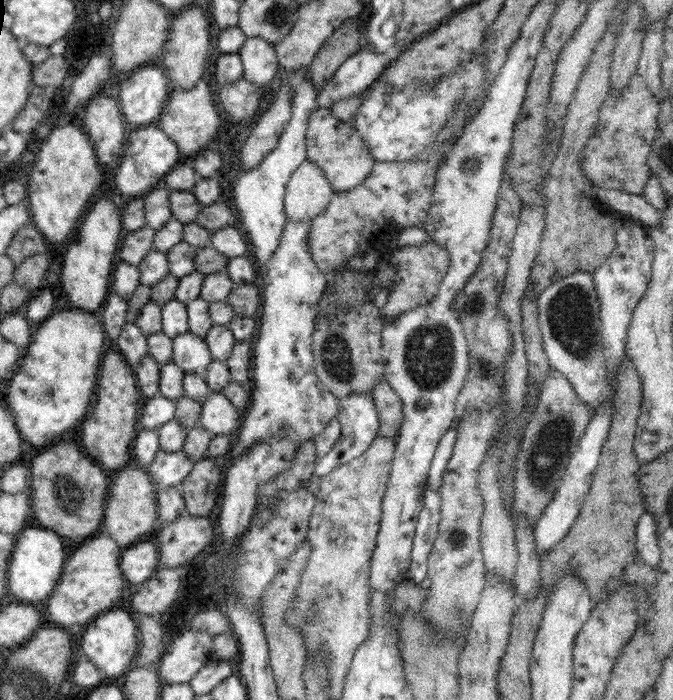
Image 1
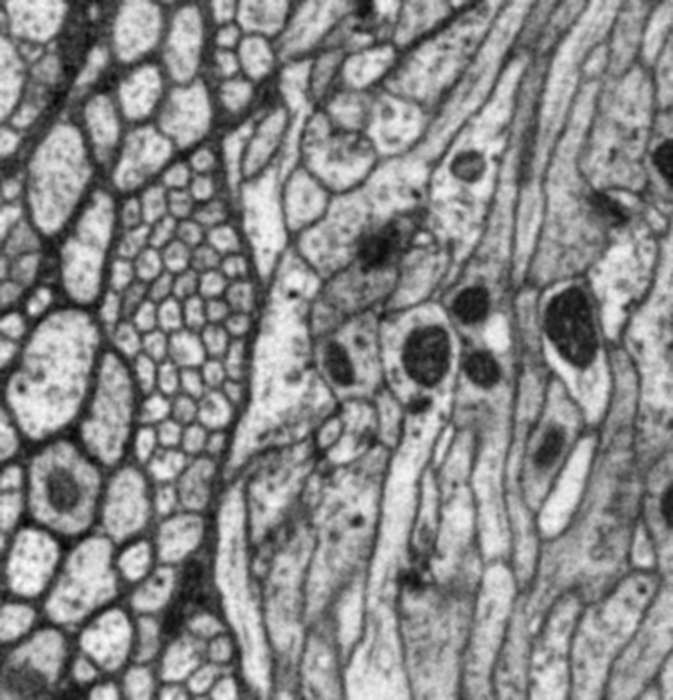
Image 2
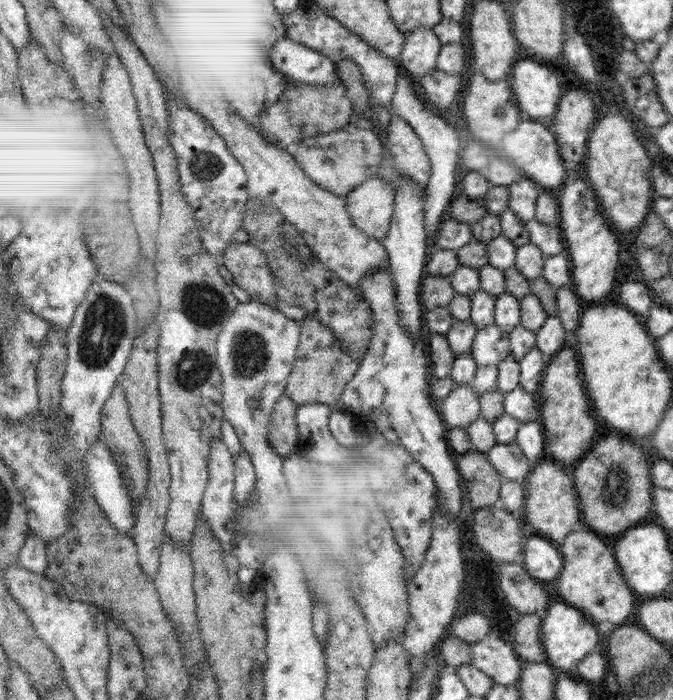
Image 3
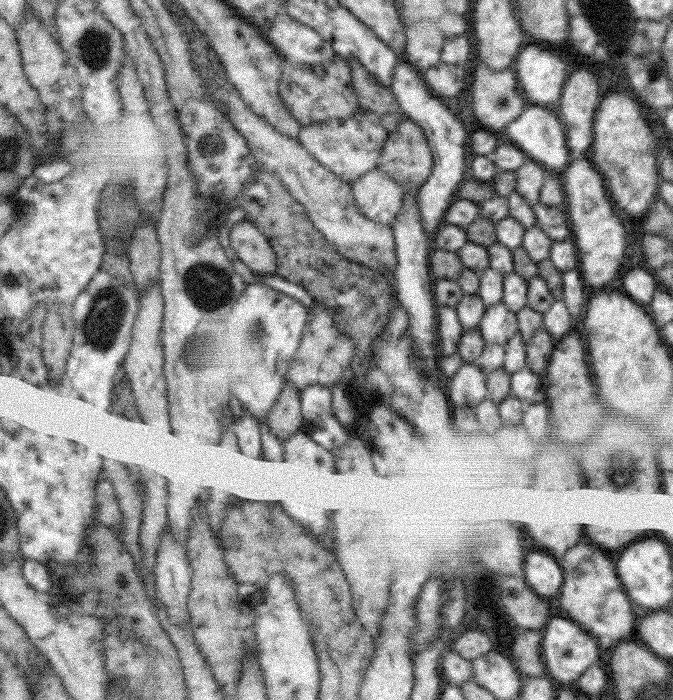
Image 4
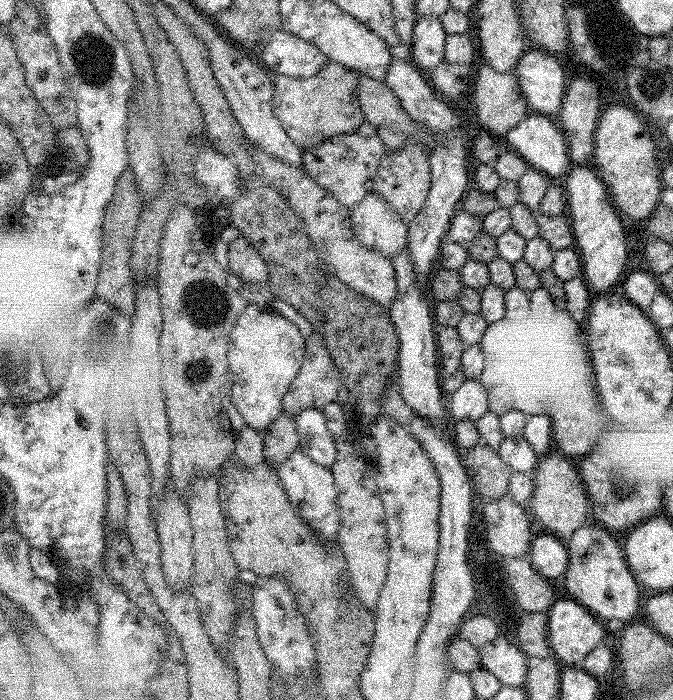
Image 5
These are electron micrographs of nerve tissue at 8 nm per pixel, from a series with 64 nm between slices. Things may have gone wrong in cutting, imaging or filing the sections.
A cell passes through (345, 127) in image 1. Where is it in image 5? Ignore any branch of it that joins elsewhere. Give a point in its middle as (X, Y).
(346, 165)

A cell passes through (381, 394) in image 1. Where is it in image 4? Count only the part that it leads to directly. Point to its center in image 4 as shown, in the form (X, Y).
(284, 420)

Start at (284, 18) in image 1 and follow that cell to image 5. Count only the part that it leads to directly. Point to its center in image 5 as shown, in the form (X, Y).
(432, 2)

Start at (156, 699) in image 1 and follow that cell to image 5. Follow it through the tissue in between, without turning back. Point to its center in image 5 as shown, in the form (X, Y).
(542, 688)

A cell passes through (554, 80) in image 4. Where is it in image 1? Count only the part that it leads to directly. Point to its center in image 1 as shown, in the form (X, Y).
(143, 96)

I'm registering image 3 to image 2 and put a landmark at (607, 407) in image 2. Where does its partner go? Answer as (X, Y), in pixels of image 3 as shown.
(65, 407)

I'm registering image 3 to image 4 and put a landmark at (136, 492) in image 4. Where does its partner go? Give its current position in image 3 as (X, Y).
(139, 475)

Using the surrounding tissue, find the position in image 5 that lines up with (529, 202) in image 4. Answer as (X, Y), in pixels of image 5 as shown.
(527, 216)

